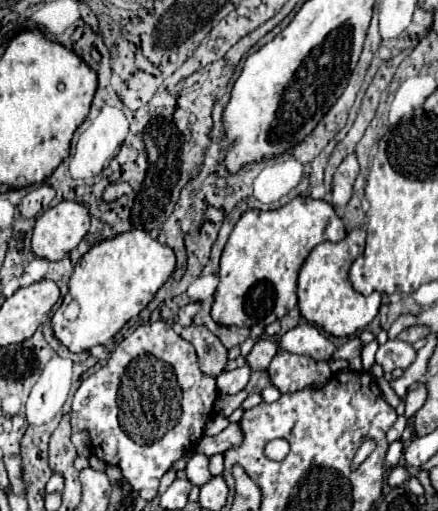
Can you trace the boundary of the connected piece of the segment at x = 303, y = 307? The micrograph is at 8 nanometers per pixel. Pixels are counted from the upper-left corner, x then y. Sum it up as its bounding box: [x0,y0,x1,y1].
[297,229,381,337]

